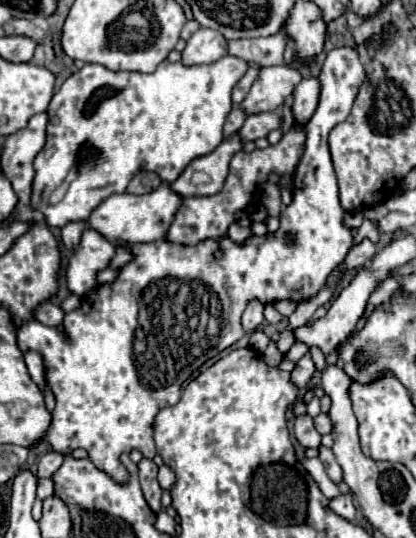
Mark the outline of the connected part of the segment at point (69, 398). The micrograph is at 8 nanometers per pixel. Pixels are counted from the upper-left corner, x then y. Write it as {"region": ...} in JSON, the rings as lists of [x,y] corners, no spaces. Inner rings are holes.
{"region":[[[335,48],[327,54],[327,60],[323,64],[323,70],[321,70],[321,76],[319,76],[319,82],[321,82],[321,96],[319,96],[319,106],[315,110],[315,114],[311,116],[311,120],[305,124],[305,132],[307,132],[307,142],[305,142],[305,152],[303,152],[303,158],[293,174],[293,202],[291,206],[287,206],[283,212],[281,212],[281,226],[275,234],[267,234],[265,238],[249,238],[245,242],[245,246],[237,246],[235,242],[231,242],[229,238],[223,238],[221,242],[215,242],[215,240],[205,240],[197,246],[179,246],[179,244],[171,244],[167,240],[157,240],[157,242],[151,242],[151,244],[133,244],[133,246],[127,246],[133,254],[135,254],[135,260],[129,262],[127,266],[121,268],[121,272],[117,274],[115,282],[111,284],[101,284],[97,286],[93,292],[89,292],[87,296],[83,296],[81,300],[81,308],[73,310],[73,312],[67,312],[63,322],[61,322],[61,328],[53,328],[53,326],[45,326],[45,324],[39,324],[37,320],[29,320],[25,322],[19,332],[17,332],[17,342],[19,342],[19,348],[23,352],[27,350],[37,350],[41,356],[43,356],[43,362],[45,362],[45,378],[47,382],[51,384],[53,392],[55,392],[55,398],[57,398],[57,406],[53,410],[53,422],[45,434],[45,440],[47,444],[55,450],[55,452],[61,452],[61,454],[71,454],[75,448],[85,448],[89,452],[89,460],[103,472],[107,472],[117,484],[127,484],[127,468],[123,468],[123,464],[119,462],[119,456],[123,452],[133,452],[133,450],[141,450],[141,454],[149,460],[155,458],[155,442],[153,442],[153,418],[155,414],[161,410],[161,408],[167,408],[167,406],[173,406],[179,402],[181,398],[181,384],[185,384],[191,374],[203,366],[209,358],[217,356],[219,352],[223,352],[225,348],[229,348],[231,344],[235,344],[237,340],[243,338],[243,328],[241,328],[241,316],[243,314],[243,308],[247,306],[249,300],[259,300],[263,305],[273,303],[277,300],[309,300],[313,298],[325,284],[327,276],[331,274],[333,268],[337,268],[337,264],[341,264],[347,256],[347,252],[351,250],[353,246],[353,238],[351,238],[351,232],[345,228],[343,224],[343,208],[339,206],[339,192],[337,192],[337,178],[335,178],[335,170],[333,170],[333,162],[331,162],[331,154],[329,154],[329,132],[331,128],[335,128],[339,122],[343,122],[347,116],[349,116],[349,110],[353,106],[353,100],[357,96],[357,90],[359,86],[363,84],[365,80],[365,66],[361,64],[359,60],[359,54],[357,50],[353,48]],[[221,248],[223,250],[223,256],[221,258],[215,258],[215,250]]]}

